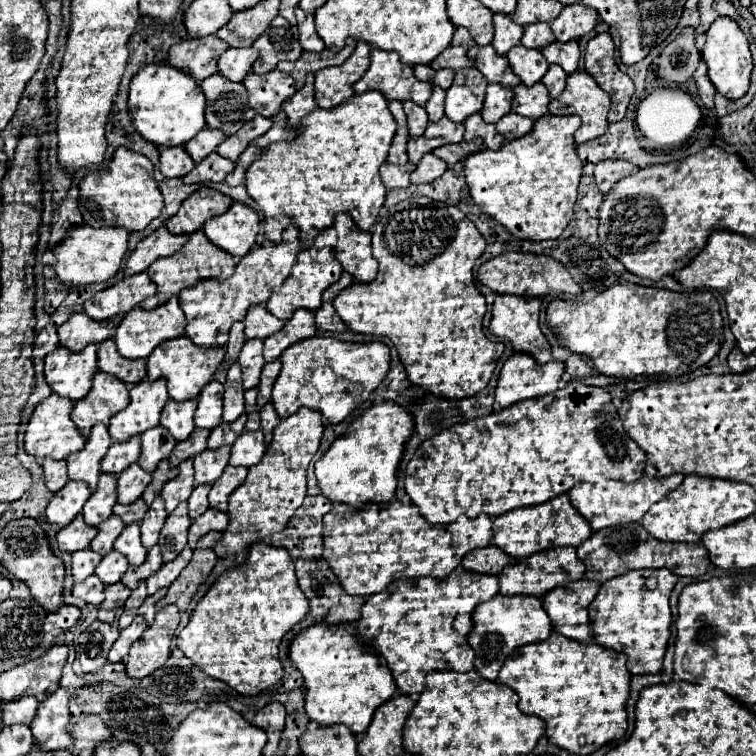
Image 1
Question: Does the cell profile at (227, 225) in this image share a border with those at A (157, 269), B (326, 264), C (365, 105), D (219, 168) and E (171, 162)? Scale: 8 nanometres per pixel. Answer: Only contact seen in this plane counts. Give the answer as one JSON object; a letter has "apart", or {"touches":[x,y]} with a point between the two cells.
{"A":{"touches":[217,245]},"B":"apart","C":{"touches":[261,218]},"D":"apart","E":"apart"}

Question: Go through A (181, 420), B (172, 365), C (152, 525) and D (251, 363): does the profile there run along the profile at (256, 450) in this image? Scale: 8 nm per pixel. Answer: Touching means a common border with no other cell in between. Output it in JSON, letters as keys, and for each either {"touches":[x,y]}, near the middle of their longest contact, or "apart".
{"A":"apart","B":"apart","C":"apart","D":"apart"}

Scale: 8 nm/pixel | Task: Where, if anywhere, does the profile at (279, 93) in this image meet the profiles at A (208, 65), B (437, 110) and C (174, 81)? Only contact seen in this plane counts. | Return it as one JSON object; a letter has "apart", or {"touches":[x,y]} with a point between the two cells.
{"A":"apart","B":"apart","C":"apart"}

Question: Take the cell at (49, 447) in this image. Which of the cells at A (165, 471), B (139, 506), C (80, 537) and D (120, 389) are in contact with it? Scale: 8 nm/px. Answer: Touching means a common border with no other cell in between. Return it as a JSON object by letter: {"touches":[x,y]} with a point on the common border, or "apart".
{"A":"apart","B":"apart","C":"apart","D":{"touches":[75,424]}}

